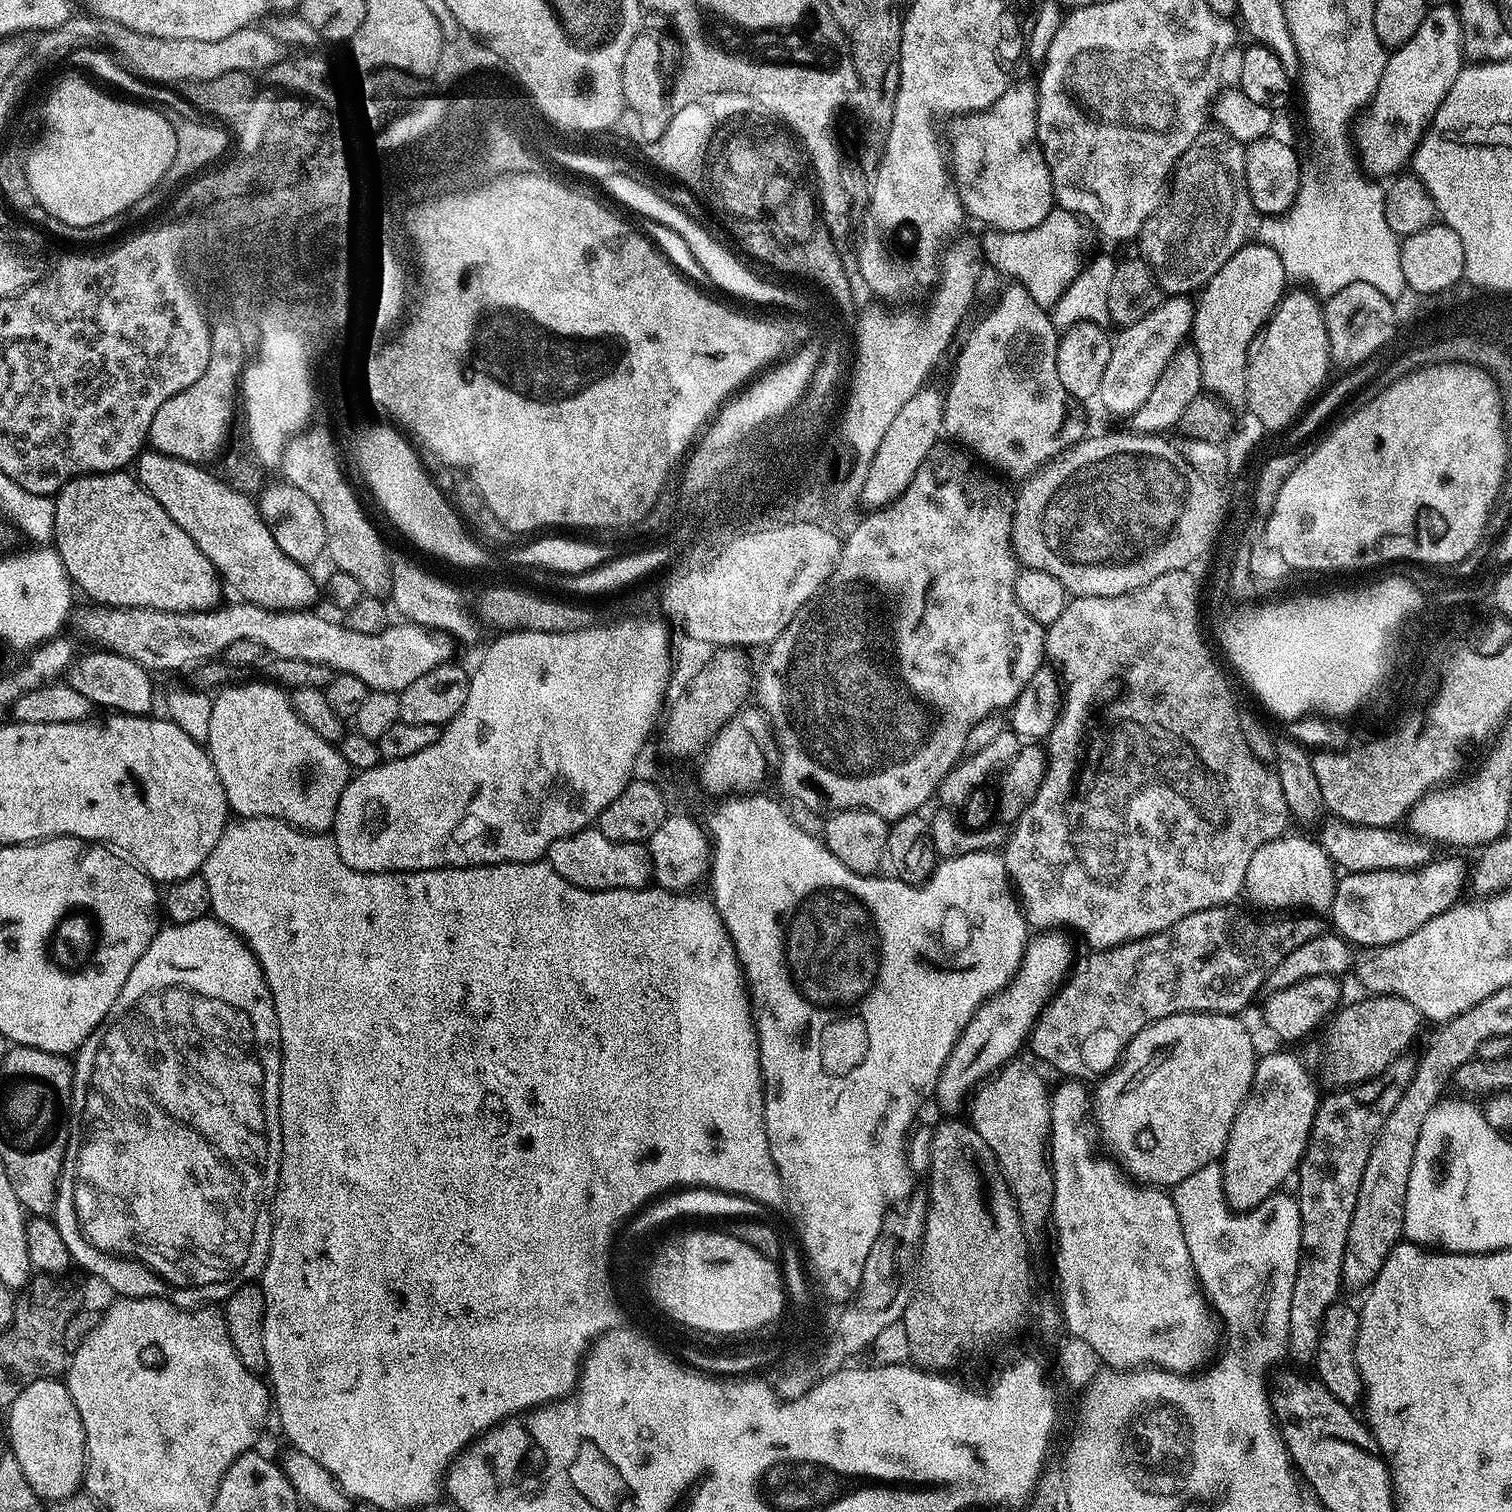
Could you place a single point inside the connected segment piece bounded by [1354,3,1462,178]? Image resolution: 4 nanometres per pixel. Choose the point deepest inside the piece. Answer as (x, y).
(1418, 75)

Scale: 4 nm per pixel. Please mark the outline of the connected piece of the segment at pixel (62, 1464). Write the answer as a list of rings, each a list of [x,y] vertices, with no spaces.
[[[60,1378],[32,1382],[8,1405],[6,1413],[8,1440],[12,1443],[10,1455],[18,1458],[18,1466],[22,1466],[22,1474],[26,1474],[26,1482],[30,1482],[34,1494],[38,1494],[45,1502],[55,1502],[67,1496],[77,1495],[84,1482],[86,1449],[82,1418],[78,1414],[78,1406],[74,1406],[74,1398],[67,1383]]]

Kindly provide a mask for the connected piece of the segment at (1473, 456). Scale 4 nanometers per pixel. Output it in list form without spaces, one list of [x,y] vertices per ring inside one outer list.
[[[1453,362],[1431,364],[1428,367],[1418,369],[1416,372],[1409,373],[1408,376],[1401,378],[1400,381],[1394,382],[1389,388],[1382,390],[1372,402],[1366,402],[1365,405],[1357,407],[1355,411],[1350,413],[1308,457],[1304,456],[1300,460],[1302,464],[1300,472],[1295,472],[1292,480],[1285,482],[1284,493],[1278,497],[1278,503],[1276,504],[1276,517],[1270,522],[1273,540],[1277,540],[1280,549],[1283,549],[1283,553],[1286,554],[1287,560],[1293,560],[1295,556],[1306,554],[1309,558],[1310,566],[1314,566],[1317,570],[1355,570],[1354,568],[1368,568],[1371,564],[1380,564],[1383,560],[1417,560],[1420,564],[1448,564],[1447,566],[1456,566],[1482,544],[1484,540],[1482,539],[1484,536],[1484,527],[1488,524],[1488,515],[1491,514],[1492,507],[1496,504],[1496,499],[1501,498],[1504,487],[1505,468],[1507,466],[1507,446],[1503,430],[1503,414],[1500,411],[1499,390],[1496,388],[1495,381],[1483,368],[1478,368],[1474,364],[1458,364]]]

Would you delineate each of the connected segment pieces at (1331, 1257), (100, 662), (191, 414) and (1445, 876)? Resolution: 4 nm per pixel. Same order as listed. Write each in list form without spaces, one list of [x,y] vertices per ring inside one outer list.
[[[1400,1058],[1388,1065],[1388,1069],[1381,1072],[1379,1076],[1374,1077],[1373,1080],[1366,1080],[1362,1084],[1349,1087],[1347,1090],[1336,1090],[1333,1096],[1328,1096],[1319,1101],[1316,1105],[1316,1117],[1312,1123],[1312,1133],[1308,1135],[1308,1149],[1304,1152],[1304,1157],[1300,1159],[1300,1166],[1298,1169],[1298,1177],[1300,1176],[1300,1196],[1298,1195],[1298,1203],[1300,1206],[1300,1247],[1302,1255],[1300,1257],[1300,1268],[1296,1272],[1296,1281],[1294,1282],[1294,1294],[1290,1298],[1290,1326],[1288,1327],[1288,1346],[1286,1349],[1287,1355],[1293,1356],[1296,1360],[1308,1360],[1308,1362],[1315,1361],[1316,1351],[1320,1345],[1320,1327],[1324,1321],[1326,1310],[1334,1303],[1337,1303],[1336,1296],[1342,1289],[1342,1262],[1344,1261],[1344,1251],[1346,1250],[1346,1242],[1350,1234],[1350,1218],[1354,1218],[1354,1210],[1358,1202],[1358,1186],[1362,1186],[1362,1174],[1366,1171],[1366,1158],[1370,1158],[1370,1150],[1376,1141],[1376,1135],[1382,1130],[1382,1126],[1386,1122],[1386,1118],[1390,1118],[1390,1114],[1394,1110],[1394,1106],[1398,1106],[1398,1098],[1402,1098],[1402,1094],[1406,1090],[1406,1086],[1412,1080],[1412,1073],[1414,1071],[1413,1061],[1408,1058]]]
[[[95,650],[96,652],[92,652],[89,656],[84,656],[80,661],[78,659],[68,668],[66,672],[66,683],[73,687],[74,690],[78,690],[78,693],[82,694],[83,697],[87,698],[92,706],[95,706],[97,709],[100,708],[108,708],[104,710],[111,710],[116,714],[123,714],[125,716],[147,716],[153,710],[152,708],[152,680],[150,677],[149,669],[143,668],[138,662],[134,662],[130,658],[126,658],[125,656],[119,656],[116,652],[109,652],[107,650]]]
[[[208,372],[208,380],[198,378],[191,388],[174,394],[158,406],[154,422],[150,422],[147,443],[155,451],[175,460],[187,460],[190,464],[207,461],[206,450],[220,440],[220,424],[228,420],[228,408],[232,408],[232,384],[228,384],[228,380],[220,384],[220,380],[216,380],[216,372]]]
[[[1436,860],[1425,868],[1408,871],[1387,868],[1341,875],[1336,881],[1330,909],[1330,920],[1332,916],[1336,923],[1335,931],[1353,945],[1393,944],[1414,934],[1418,926],[1451,908],[1461,899],[1460,891],[1466,888],[1466,870],[1464,874],[1463,866],[1452,860]]]

